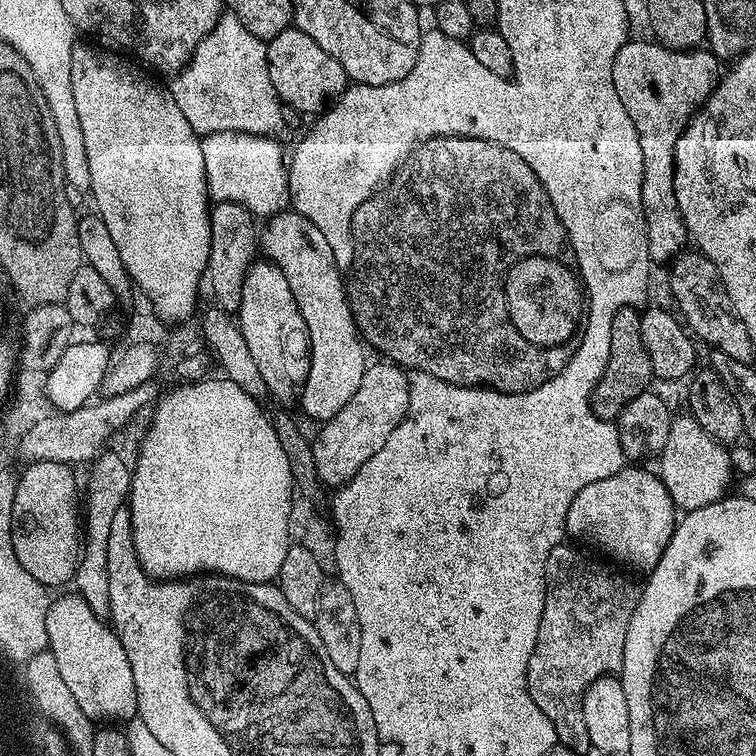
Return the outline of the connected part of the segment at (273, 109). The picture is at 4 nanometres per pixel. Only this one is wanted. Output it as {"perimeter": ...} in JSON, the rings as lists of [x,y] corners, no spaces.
{"perimeter":[[[231,14],[221,16],[220,21],[198,42],[188,65],[175,73],[170,91],[174,102],[178,102],[178,110],[190,122],[190,126],[201,137],[209,136],[215,132],[241,132],[242,134],[254,134],[255,136],[279,137],[285,131],[282,122],[282,110],[278,94],[274,90],[274,82],[270,82],[270,70],[268,69],[268,45],[260,40],[238,18]]]}

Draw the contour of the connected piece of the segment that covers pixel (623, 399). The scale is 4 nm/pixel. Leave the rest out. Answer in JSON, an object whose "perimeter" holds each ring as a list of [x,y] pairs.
{"perimeter":[[[635,307],[624,308],[614,318],[614,326],[610,326],[610,358],[606,362],[604,377],[591,392],[592,409],[599,416],[615,418],[620,415],[625,404],[640,392],[649,391],[653,383],[650,354],[646,354],[646,342],[642,342],[641,313]]]}

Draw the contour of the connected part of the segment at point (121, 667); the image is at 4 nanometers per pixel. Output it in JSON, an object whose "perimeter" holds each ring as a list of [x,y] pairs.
{"perimeter":[[[77,593],[55,599],[46,616],[48,651],[54,654],[65,685],[87,717],[93,722],[124,724],[138,714],[134,674],[121,640],[100,620]]]}

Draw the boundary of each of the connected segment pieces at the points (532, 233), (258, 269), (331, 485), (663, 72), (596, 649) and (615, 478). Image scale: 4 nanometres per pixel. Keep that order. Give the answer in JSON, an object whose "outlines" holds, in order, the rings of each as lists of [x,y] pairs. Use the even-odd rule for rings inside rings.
{"outlines":[[[[436,136],[420,145],[396,169],[392,179],[379,192],[356,208],[356,213],[352,215],[352,256],[348,256],[348,264],[342,264],[339,268],[344,278],[348,305],[357,328],[372,330],[376,324],[394,326],[394,334],[390,334],[390,338],[398,342],[398,348],[390,348],[389,361],[408,356],[410,358],[408,362],[416,364],[418,358],[422,362],[424,352],[426,354],[430,352],[432,370],[434,374],[438,374],[438,379],[442,382],[450,382],[463,388],[493,388],[495,392],[529,392],[550,382],[550,378],[554,378],[564,369],[566,362],[574,358],[576,346],[586,336],[586,326],[590,322],[590,288],[586,286],[588,276],[584,276],[580,262],[570,257],[570,246],[565,235],[566,232],[560,224],[558,214],[552,208],[542,182],[538,182],[534,170],[530,170],[530,166],[522,162],[518,154],[489,140],[479,140],[473,136]],[[496,272],[506,272],[512,322],[516,324],[520,322],[520,326],[530,324],[534,328],[536,342],[542,348],[532,348],[532,344],[524,344],[524,340],[520,340],[520,336],[512,332],[512,324],[508,324],[508,312],[504,312],[504,300],[500,300],[500,276],[496,276]]],[[[267,258],[253,260],[250,270],[246,270],[238,323],[242,338],[246,338],[246,347],[266,381],[269,397],[273,401],[276,399],[277,405],[291,405],[291,400],[293,403],[299,397],[310,374],[310,330],[306,330],[306,318],[302,318],[302,310],[298,310],[298,302],[294,302],[286,274]]],[[[390,362],[369,363],[362,374],[362,383],[354,398],[334,414],[334,418],[319,425],[320,433],[311,441],[314,465],[325,489],[335,490],[346,483],[394,434],[398,422],[408,413],[410,388],[405,371]]],[[[632,38],[620,47],[614,58],[612,81],[626,114],[630,114],[630,122],[634,122],[634,130],[638,130],[638,146],[642,146],[642,210],[648,235],[648,258],[652,262],[656,260],[668,262],[679,256],[690,240],[684,219],[678,210],[678,202],[674,198],[676,142],[692,117],[696,115],[696,109],[716,88],[716,81],[722,75],[722,64],[710,50],[668,48],[662,43],[648,40]]],[[[557,545],[546,560],[546,602],[542,606],[538,642],[534,646],[534,654],[530,654],[528,693],[530,698],[534,698],[538,710],[550,718],[557,741],[574,754],[584,754],[592,747],[590,734],[586,734],[586,721],[582,719],[584,695],[598,677],[619,673],[626,650],[626,630],[630,630],[630,618],[634,618],[642,588],[631,580],[631,575],[609,563],[592,560],[569,546]]],[[[626,466],[618,474],[610,474],[610,478],[602,478],[590,482],[590,486],[582,486],[578,490],[578,498],[570,502],[567,514],[567,535],[574,536],[602,550],[611,561],[617,562],[633,573],[647,574],[658,566],[670,538],[678,523],[678,509],[670,498],[666,486],[661,482],[655,471],[647,472],[644,466]]]]}

